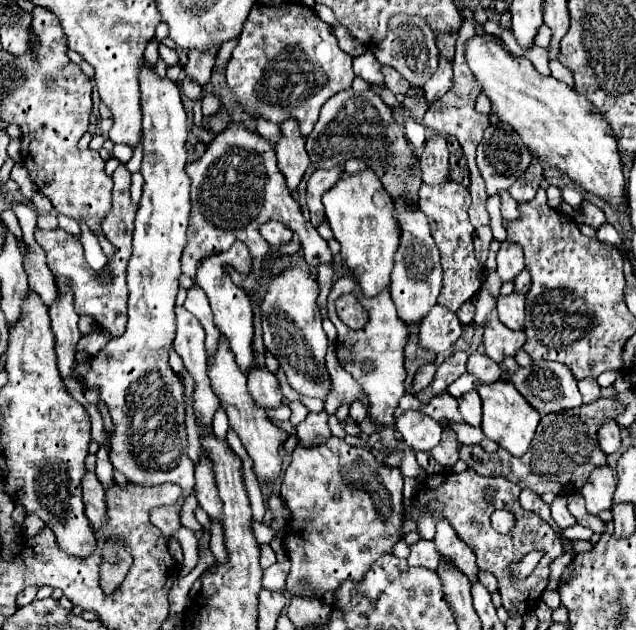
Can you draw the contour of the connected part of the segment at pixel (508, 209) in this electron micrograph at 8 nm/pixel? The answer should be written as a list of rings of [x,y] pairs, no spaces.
[[[502,191],[500,193],[500,201],[502,201],[502,217],[506,221],[516,219],[516,215],[518,215],[518,203],[512,199],[512,195],[508,191]]]

